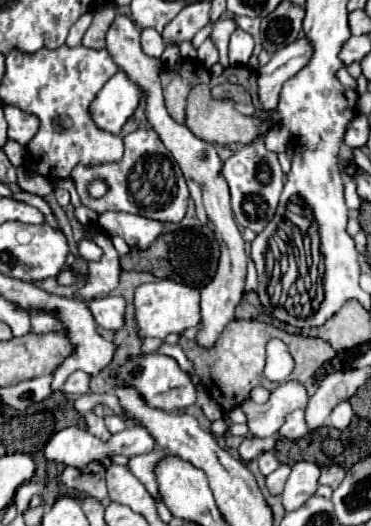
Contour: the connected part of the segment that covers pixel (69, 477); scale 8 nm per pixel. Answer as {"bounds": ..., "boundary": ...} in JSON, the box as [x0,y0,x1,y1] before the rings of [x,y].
{"bounds":[60,461,108,501],"boundary":[[[94,461],[90,463],[88,467],[82,467],[82,469],[76,469],[76,467],[66,467],[64,473],[60,475],[62,483],[78,493],[84,493],[84,495],[90,495],[98,501],[102,501],[108,493],[106,493],[106,481],[104,481],[104,475],[106,475],[106,469]]]}

